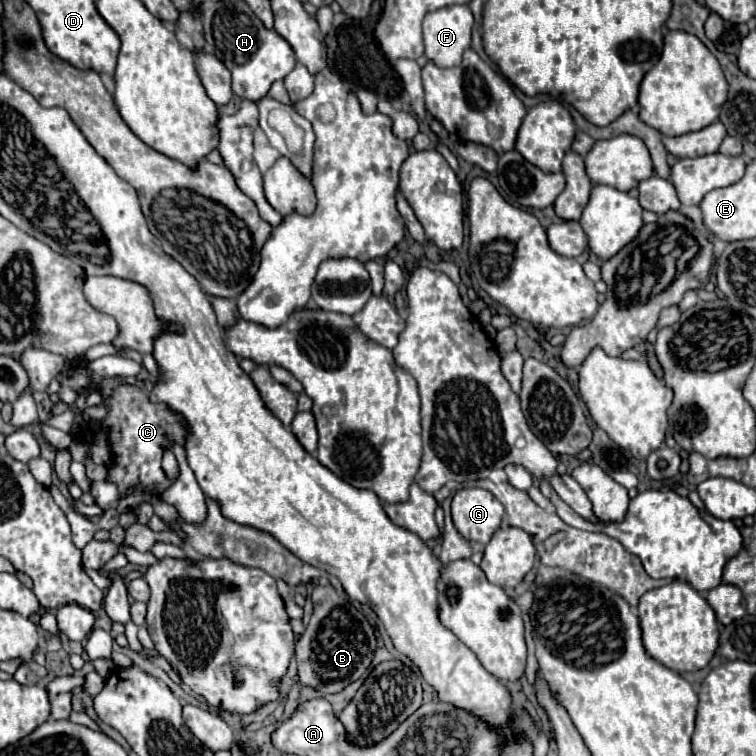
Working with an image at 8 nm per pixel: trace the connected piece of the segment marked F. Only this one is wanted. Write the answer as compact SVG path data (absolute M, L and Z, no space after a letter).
M450 5L436 9L424 19L424 55L438 67L462 63L462 53L470 47L472 11L468 5Z

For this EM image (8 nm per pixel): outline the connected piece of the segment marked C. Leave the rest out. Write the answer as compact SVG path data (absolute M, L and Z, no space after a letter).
M106 377L106 381L98 383L96 389L104 401L102 405L108 409L106 419L100 421L98 429L106 439L110 453L114 455L108 463L106 481L114 483L120 491L120 497L126 497L140 489L142 493L150 493L154 497L162 497L162 493L174 485L174 479L166 477L162 469L162 455L166 449L172 449L174 443L186 445L186 437L190 435L188 425L180 413L174 413L168 405L158 405L148 399L140 387L126 383L124 377Z

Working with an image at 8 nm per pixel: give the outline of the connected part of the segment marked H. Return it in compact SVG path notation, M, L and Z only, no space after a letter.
M206 1L202 9L206 49L214 53L232 73L232 93L246 101L258 101L268 95L274 81L284 79L294 69L292 47L276 33L262 25L244 1Z

